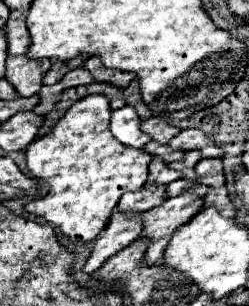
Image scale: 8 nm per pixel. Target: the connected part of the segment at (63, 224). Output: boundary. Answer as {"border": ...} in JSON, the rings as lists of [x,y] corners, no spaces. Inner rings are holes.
{"border":[[[88,95],[80,101],[76,101],[66,115],[54,125],[52,133],[46,137],[36,139],[28,149],[26,149],[26,159],[28,159],[28,169],[34,179],[38,179],[44,185],[50,185],[50,193],[42,199],[36,199],[34,203],[28,203],[28,213],[34,213],[42,217],[48,225],[56,227],[62,231],[70,241],[92,241],[98,237],[98,233],[108,225],[108,217],[112,217],[120,197],[128,191],[138,191],[144,187],[148,179],[148,163],[152,161],[152,155],[126,147],[124,143],[116,141],[112,137],[108,125],[110,125],[110,101],[104,95]]]}

